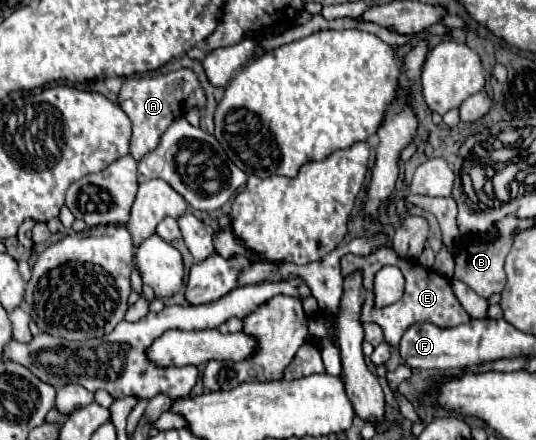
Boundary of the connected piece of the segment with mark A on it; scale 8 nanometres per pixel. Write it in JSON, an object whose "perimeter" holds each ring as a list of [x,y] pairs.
{"perimeter":[[[180,68],[174,72],[158,72],[152,76],[130,76],[122,82],[116,102],[132,120],[132,140],[130,140],[130,154],[134,160],[140,160],[144,154],[152,152],[160,136],[166,128],[180,118],[183,112],[196,107],[202,110],[206,106],[206,92],[200,86],[198,74],[190,68]]]}

